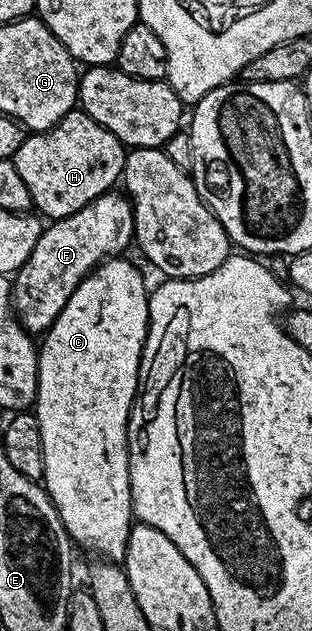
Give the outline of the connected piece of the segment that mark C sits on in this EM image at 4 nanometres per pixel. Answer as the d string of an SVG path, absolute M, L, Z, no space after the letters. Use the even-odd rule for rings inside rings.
M112 256L102 264L95 267L94 271L87 275L83 279L83 283L73 292L73 296L69 296L69 304L65 304L63 311L57 316L57 320L52 326L50 326L47 331L42 335L41 345L38 347L39 352L39 387L37 388L37 396L35 397L35 404L33 407L33 413L35 419L41 424L41 444L43 445L43 451L45 452L45 472L41 479L42 485L45 487L47 494L51 497L51 503L57 508L57 512L61 516L63 521L63 527L67 529L67 535L72 540L72 543L76 547L84 546L87 550L92 550L95 556L98 556L103 560L123 560L127 557L127 541L131 535L131 527L133 525L133 511L131 509L131 481L129 480L129 460L127 459L127 417L131 415L131 408L135 404L135 399L137 397L137 391L139 388L139 361L143 355L143 345L147 339L147 321L149 320L149 304L147 303L149 297L149 286L143 283L143 274L134 266L131 262L126 262L126 257L123 256Z

